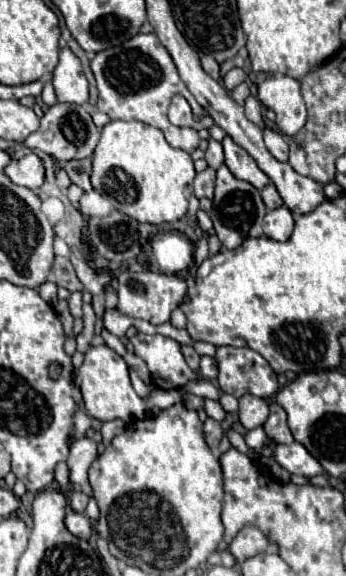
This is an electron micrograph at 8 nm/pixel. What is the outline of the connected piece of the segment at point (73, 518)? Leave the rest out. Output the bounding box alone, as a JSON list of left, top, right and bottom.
[66,511,92,539]

